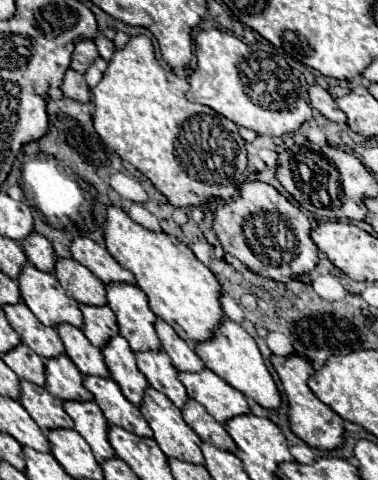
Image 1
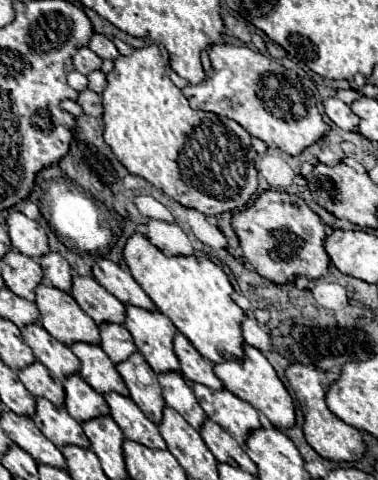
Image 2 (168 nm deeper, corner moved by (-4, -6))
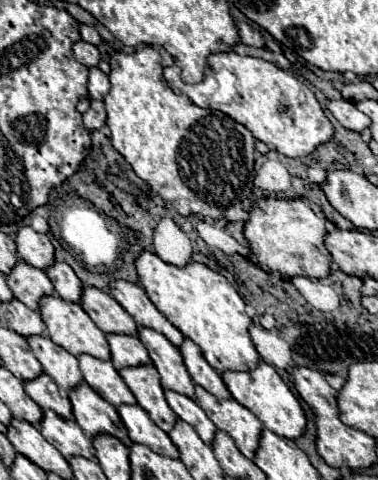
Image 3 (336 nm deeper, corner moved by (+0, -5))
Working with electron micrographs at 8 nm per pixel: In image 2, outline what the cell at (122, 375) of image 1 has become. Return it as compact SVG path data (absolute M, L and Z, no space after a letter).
M136 352L128 360L120 362L116 370L124 378L130 390L130 398L138 404L138 408L144 412L146 418L158 424L162 420L162 410L166 402L162 398L158 378L154 370L150 370L150 364L142 358L142 354Z

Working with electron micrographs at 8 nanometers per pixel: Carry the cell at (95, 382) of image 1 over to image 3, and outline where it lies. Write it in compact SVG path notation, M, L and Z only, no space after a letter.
M118 405L116 411L122 417L128 437L134 443L146 445L158 455L178 459L178 449L172 445L170 437L148 417L148 413L140 405Z

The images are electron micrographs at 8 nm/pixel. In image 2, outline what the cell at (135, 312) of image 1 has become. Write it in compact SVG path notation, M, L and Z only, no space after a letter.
M126 306L126 330L132 334L140 354L148 360L156 374L180 372L180 362L172 348L176 326L160 312L148 312L136 306Z

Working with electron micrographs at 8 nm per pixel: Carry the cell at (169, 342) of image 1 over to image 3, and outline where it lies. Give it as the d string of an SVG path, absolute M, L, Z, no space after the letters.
M188 337L182 341L180 345L180 353L182 353L182 359L184 359L184 365L192 377L192 381L200 387L204 387L208 393L216 395L218 399L228 399L230 397L230 391L226 389L222 377L218 375L218 371L214 371L208 361L204 359L200 347L190 341Z

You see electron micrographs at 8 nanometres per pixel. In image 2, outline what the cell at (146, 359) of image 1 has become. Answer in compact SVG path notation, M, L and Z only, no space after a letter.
M166 372L166 374L158 376L158 382L162 386L166 406L178 410L188 420L188 424L200 432L200 428L206 420L206 414L200 408L192 388L186 384L184 376L178 372Z

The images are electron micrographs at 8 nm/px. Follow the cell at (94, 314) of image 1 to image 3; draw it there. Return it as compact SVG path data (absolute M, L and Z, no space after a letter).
M108 333L106 339L108 339L108 345L110 345L112 363L114 363L116 369L150 363L150 357L148 357L146 349L138 341L136 335L116 335L116 333Z

